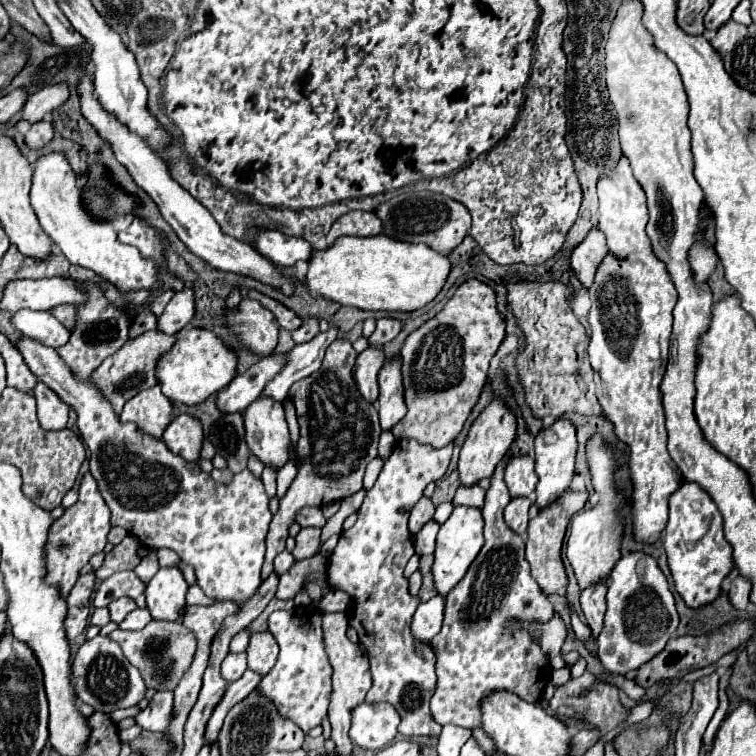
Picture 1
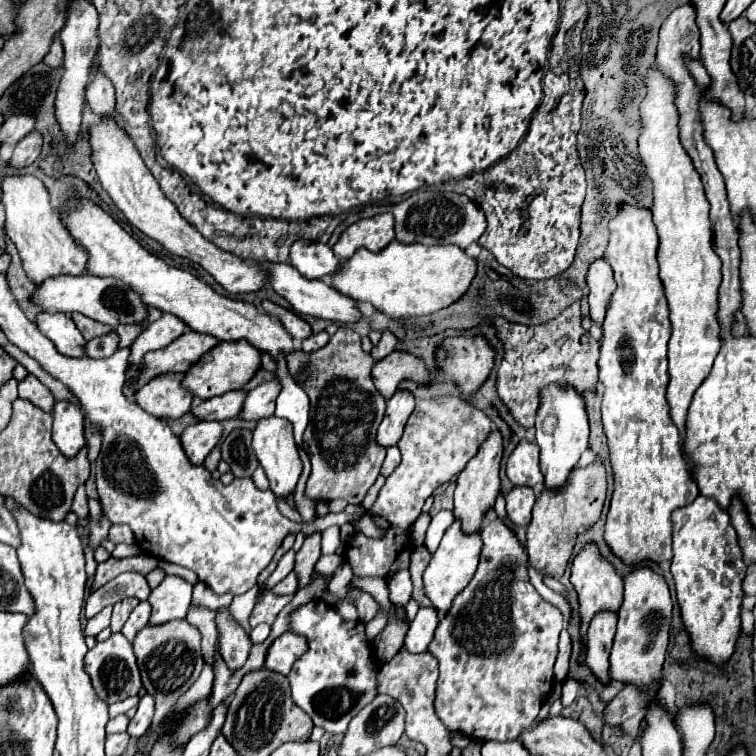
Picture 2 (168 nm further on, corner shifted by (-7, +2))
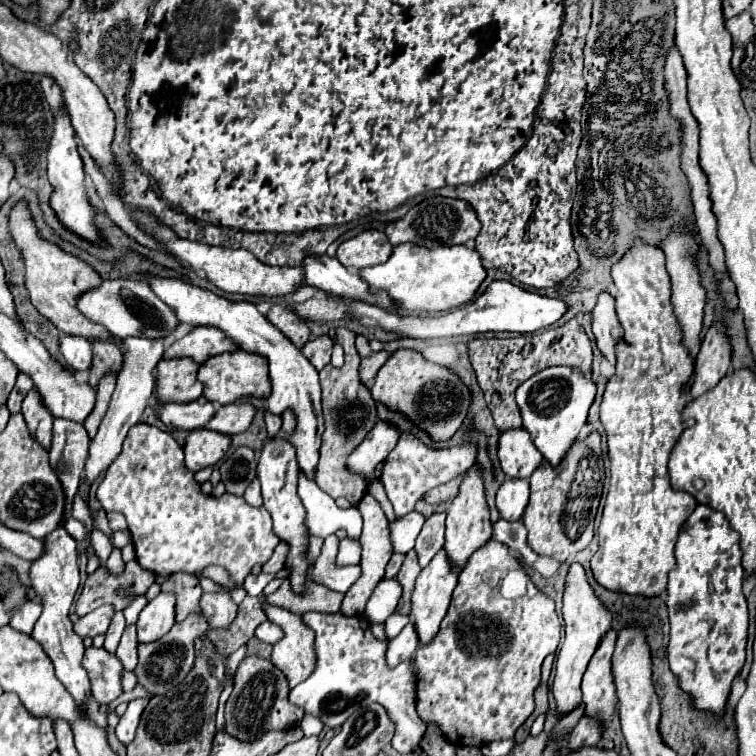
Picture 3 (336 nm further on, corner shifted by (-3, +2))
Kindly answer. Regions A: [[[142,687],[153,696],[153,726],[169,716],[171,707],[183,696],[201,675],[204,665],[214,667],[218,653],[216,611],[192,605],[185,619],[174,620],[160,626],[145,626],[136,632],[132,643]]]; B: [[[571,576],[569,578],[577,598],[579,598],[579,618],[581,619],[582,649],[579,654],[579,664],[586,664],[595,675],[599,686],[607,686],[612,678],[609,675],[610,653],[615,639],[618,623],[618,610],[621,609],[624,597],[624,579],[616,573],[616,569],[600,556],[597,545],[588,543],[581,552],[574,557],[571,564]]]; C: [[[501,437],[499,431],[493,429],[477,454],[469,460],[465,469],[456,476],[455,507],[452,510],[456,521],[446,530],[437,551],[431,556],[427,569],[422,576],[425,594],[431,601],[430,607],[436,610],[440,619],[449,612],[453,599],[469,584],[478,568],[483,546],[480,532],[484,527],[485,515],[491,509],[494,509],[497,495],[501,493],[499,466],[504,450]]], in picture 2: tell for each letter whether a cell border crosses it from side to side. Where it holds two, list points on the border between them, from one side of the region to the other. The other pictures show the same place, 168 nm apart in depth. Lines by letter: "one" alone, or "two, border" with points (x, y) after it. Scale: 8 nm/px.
A: two, border (184, 619), (198, 629), (201, 636), (201, 658), (204, 664)
B: two, border (617, 613), (601, 610), (589, 622), (584, 663)
C: two, border (456, 521), (465, 533), (479, 533)

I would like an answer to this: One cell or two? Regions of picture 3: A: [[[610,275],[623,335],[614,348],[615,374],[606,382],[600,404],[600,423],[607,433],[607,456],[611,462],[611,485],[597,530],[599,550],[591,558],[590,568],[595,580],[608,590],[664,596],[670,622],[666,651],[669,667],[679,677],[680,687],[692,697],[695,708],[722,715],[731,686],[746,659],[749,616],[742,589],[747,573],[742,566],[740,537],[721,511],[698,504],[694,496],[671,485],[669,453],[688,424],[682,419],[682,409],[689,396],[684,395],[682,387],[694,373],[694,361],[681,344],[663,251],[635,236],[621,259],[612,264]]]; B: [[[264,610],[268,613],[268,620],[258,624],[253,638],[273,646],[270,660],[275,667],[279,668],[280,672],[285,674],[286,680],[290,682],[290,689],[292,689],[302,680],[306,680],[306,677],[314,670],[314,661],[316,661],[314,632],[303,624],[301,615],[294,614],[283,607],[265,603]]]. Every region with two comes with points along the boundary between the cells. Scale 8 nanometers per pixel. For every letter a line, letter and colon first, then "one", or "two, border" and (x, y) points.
A: two, border (697, 502), (681, 524), (677, 533), (673, 547), (675, 566), (667, 573), (664, 596)
B: two, border (268, 618), (282, 632), (277, 641), (271, 644)

